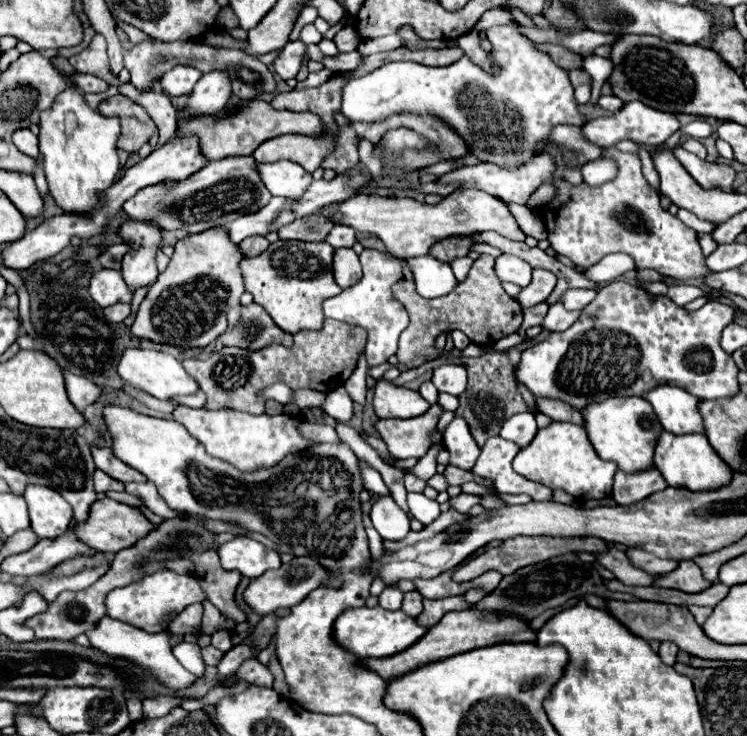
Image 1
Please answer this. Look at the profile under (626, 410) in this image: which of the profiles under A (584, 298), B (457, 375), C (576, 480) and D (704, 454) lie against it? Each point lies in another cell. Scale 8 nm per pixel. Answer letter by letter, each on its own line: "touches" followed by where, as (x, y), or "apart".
A: apart
B: apart
C: touches (596, 452)
D: touches (655, 447)

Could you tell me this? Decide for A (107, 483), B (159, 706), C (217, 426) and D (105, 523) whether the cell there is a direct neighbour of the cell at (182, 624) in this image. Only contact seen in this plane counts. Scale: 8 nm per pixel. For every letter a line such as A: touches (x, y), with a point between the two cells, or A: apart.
A: apart
B: apart
C: apart
D: apart

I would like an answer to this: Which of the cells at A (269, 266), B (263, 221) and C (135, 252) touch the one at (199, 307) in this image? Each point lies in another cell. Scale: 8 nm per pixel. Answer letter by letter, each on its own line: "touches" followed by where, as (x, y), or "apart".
A: touches (241, 273)
B: touches (229, 237)
C: touches (155, 280)

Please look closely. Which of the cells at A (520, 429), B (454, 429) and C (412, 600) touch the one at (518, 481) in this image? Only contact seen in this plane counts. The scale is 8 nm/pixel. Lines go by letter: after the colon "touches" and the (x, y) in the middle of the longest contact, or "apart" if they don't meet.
A: touches (510, 440)
B: touches (477, 458)
C: apart

